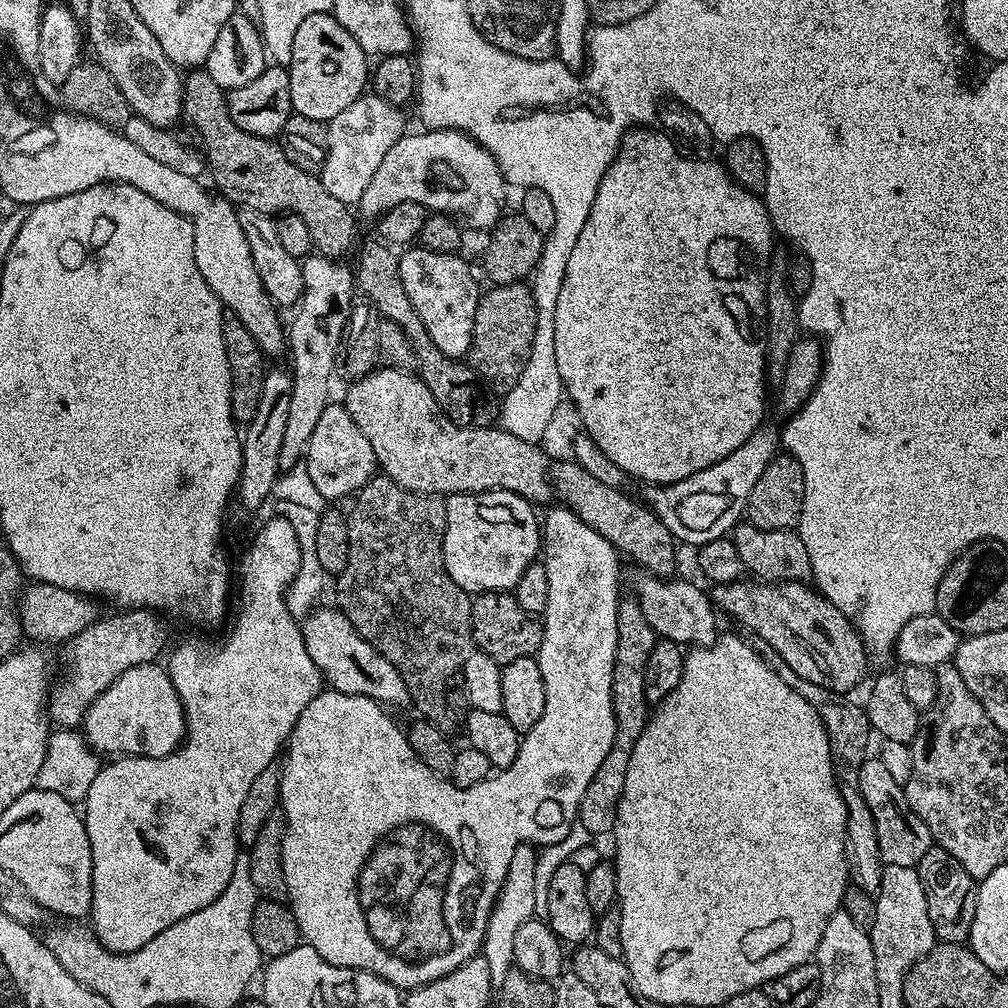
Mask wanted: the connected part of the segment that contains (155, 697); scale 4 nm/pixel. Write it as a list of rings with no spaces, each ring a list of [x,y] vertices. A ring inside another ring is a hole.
[[[153,662],[150,664],[143,664],[142,666],[134,666],[130,670],[126,670],[126,674],[122,674],[113,682],[109,688],[98,696],[96,701],[88,707],[88,713],[84,715],[84,722],[82,725],[82,735],[88,742],[88,747],[96,754],[105,754],[104,752],[116,752],[112,754],[123,754],[124,756],[153,756],[154,758],[162,758],[169,756],[171,752],[176,751],[184,742],[186,735],[184,730],[184,706],[180,702],[180,696],[174,690],[172,680],[168,677],[167,667],[161,666],[159,663]]]

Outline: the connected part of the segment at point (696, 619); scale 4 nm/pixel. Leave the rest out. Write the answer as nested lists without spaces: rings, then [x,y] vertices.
[[[640,574],[636,580],[634,599],[642,606],[642,614],[646,614],[646,622],[656,631],[657,637],[672,640],[681,646],[707,646],[716,641],[717,609],[714,607],[709,593],[703,592],[696,584],[677,578],[661,578]]]

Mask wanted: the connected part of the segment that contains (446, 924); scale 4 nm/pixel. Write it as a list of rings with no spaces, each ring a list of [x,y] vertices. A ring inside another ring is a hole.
[[[563,506],[552,507],[542,516],[542,563],[546,570],[546,578],[550,582],[550,602],[546,602],[546,610],[542,613],[544,637],[540,643],[538,659],[546,686],[546,710],[542,710],[542,718],[534,722],[532,729],[523,733],[518,758],[514,758],[514,762],[510,762],[508,768],[497,771],[494,778],[483,780],[469,788],[459,788],[451,779],[437,775],[422,763],[418,754],[411,748],[405,729],[400,729],[387,716],[389,713],[376,701],[365,696],[331,690],[321,690],[313,695],[310,706],[302,710],[294,730],[286,741],[286,751],[283,753],[280,769],[279,807],[283,811],[286,825],[282,846],[282,870],[286,874],[288,887],[287,903],[298,922],[303,943],[318,950],[318,954],[322,954],[322,958],[326,958],[326,962],[334,966],[369,972],[401,990],[420,988],[458,970],[458,966],[462,966],[471,956],[481,951],[488,919],[492,907],[496,905],[500,887],[504,884],[506,870],[510,870],[510,857],[514,855],[514,850],[518,850],[518,846],[523,844],[543,846],[561,842],[566,838],[572,824],[578,820],[582,794],[586,794],[590,778],[598,774],[602,758],[606,758],[606,754],[610,754],[610,746],[614,746],[616,719],[612,710],[612,675],[614,654],[618,650],[618,606],[622,599],[619,584],[621,557],[606,537],[598,534],[598,530],[586,526],[586,522],[582,522],[582,518],[575,516],[571,510]]]

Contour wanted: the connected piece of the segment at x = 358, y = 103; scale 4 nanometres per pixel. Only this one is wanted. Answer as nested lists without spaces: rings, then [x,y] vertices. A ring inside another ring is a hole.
[[[365,94],[346,106],[342,114],[327,121],[328,153],[318,175],[334,198],[349,206],[359,205],[362,190],[366,190],[370,178],[374,178],[374,170],[378,170],[382,158],[386,158],[386,150],[405,135],[404,116],[400,112],[403,111],[397,105],[386,102],[381,96]]]

